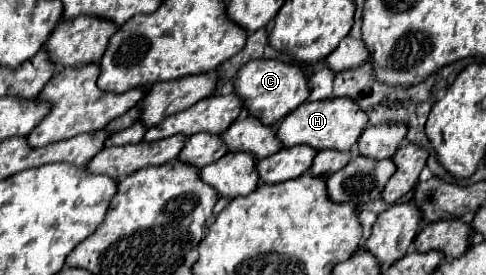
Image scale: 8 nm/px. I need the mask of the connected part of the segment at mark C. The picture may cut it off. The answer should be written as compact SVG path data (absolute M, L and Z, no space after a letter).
M255 59L245 63L235 77L235 93L243 97L245 109L259 117L265 125L277 125L287 113L309 99L309 77L297 63L283 63L277 59Z

